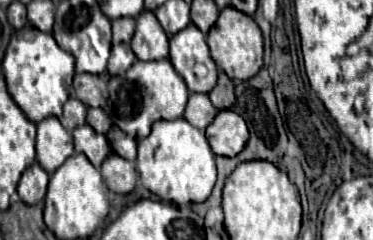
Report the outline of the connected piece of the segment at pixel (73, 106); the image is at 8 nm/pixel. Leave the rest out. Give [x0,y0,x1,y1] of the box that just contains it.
[59,98,87,130]

